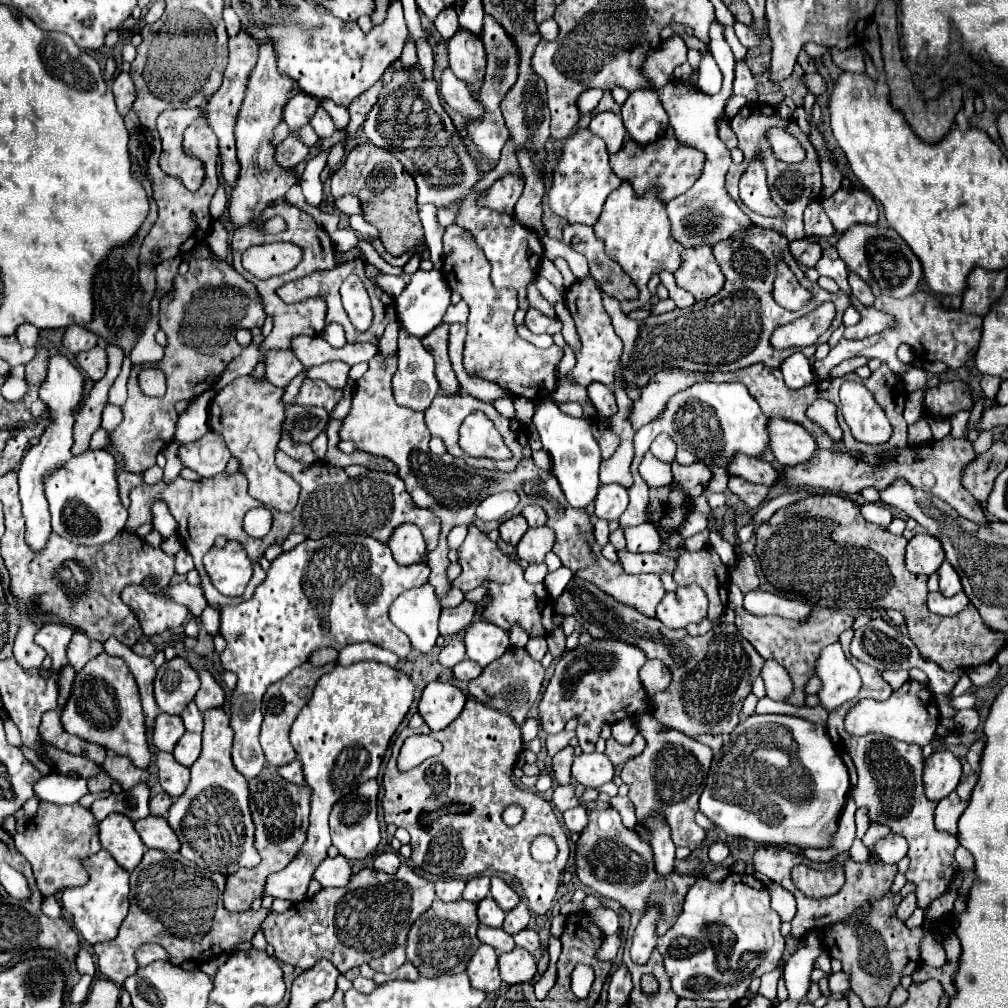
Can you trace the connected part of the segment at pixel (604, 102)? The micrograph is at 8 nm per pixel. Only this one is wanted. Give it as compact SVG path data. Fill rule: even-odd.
M604 92L603 97L596 108L592 110L592 116L594 116L594 114L598 114L600 111L614 110L614 112L620 112L620 106L612 100L610 92ZM596 108L598 108L598 110L596 110Z

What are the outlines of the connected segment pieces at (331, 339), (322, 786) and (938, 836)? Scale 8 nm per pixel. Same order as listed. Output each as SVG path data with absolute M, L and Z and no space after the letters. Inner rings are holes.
M328 324L320 336L332 346L332 348L342 348L346 344L346 338L344 338L344 330L340 324Z
M374 660L354 662L350 666L338 664L318 680L310 702L300 710L290 730L290 742L302 762L306 784L312 788L308 840L304 842L300 856L288 868L268 876L266 894L292 902L304 900L312 872L328 856L326 850L332 844L328 828L332 806L362 782L378 776L390 738L408 714L412 700L414 682L410 676Z
M836 710L828 716L828 734L832 738L832 742L836 742L836 748L840 750L840 756L850 772L850 796L856 802L856 806L866 808L868 810L868 818L870 822L876 824L886 824L892 834L900 834L906 838L908 842L908 858L910 858L910 866L906 870L906 878L908 882L916 884L916 898L918 898L918 906L920 908L928 908L932 904L932 900L936 900L948 886L950 886L950 876L956 874L956 860L954 860L954 850L958 848L958 840L952 834L946 832L938 832L934 828L934 808L936 802L930 802L924 796L922 790L922 750L916 744L906 744L888 736L850 736L844 730L844 714L846 710Z

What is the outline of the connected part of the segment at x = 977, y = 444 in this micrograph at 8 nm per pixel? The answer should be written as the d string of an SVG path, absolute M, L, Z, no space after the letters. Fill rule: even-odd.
M982 432L982 434L978 434L978 438L972 442L972 446L974 446L974 452L976 452L976 454L986 452L986 450L992 446L992 432Z

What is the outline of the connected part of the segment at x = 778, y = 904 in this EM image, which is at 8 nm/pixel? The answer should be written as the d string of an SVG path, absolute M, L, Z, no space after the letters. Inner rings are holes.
M770 882L768 888L772 892L772 908L776 912L780 912L782 922L790 922L794 918L794 914L796 914L796 900L794 900L794 896L788 890L784 890L782 886L774 884L774 882Z

